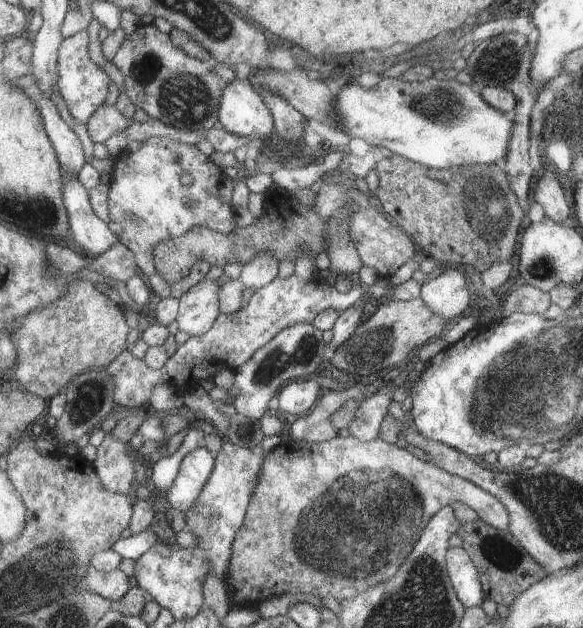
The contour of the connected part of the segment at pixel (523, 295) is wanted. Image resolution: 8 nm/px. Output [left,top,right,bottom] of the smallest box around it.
[505,285,549,317]

